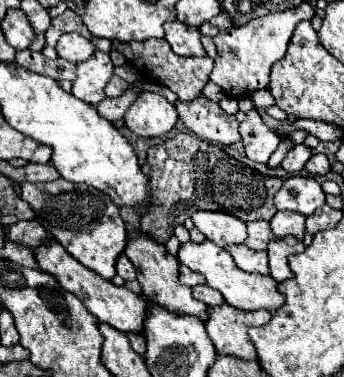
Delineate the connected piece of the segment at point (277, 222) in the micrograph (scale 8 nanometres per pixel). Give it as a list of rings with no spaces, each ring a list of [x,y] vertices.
[[[277,212],[271,220],[271,230],[277,238],[285,238],[285,236],[295,236],[299,240],[303,240],[305,234],[305,216],[297,214],[297,212]]]

